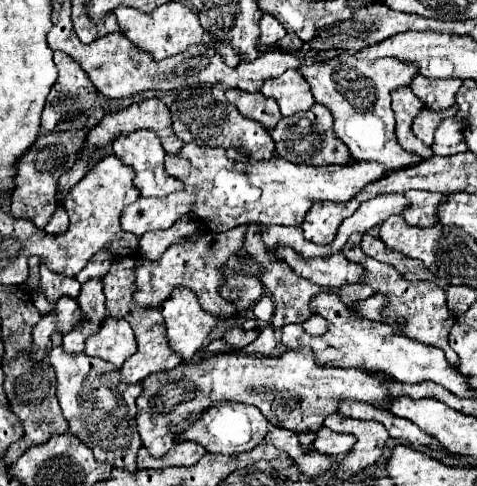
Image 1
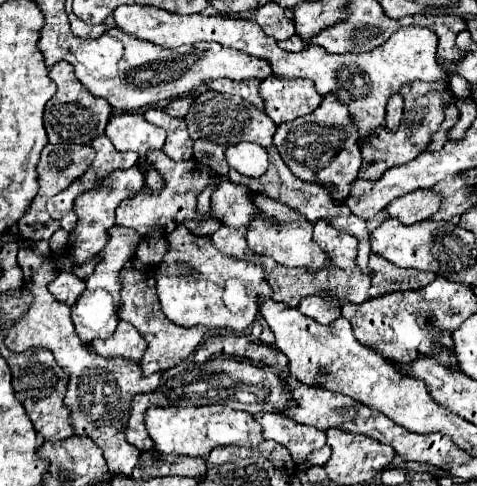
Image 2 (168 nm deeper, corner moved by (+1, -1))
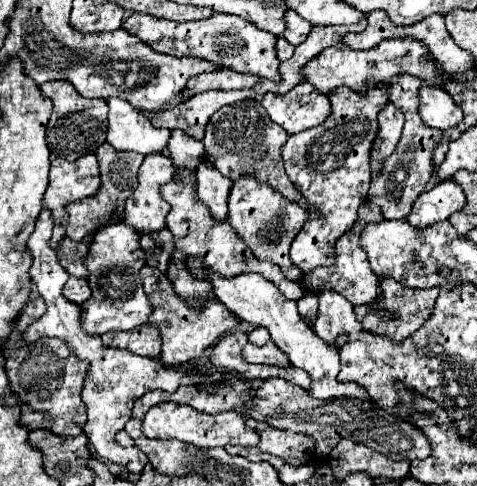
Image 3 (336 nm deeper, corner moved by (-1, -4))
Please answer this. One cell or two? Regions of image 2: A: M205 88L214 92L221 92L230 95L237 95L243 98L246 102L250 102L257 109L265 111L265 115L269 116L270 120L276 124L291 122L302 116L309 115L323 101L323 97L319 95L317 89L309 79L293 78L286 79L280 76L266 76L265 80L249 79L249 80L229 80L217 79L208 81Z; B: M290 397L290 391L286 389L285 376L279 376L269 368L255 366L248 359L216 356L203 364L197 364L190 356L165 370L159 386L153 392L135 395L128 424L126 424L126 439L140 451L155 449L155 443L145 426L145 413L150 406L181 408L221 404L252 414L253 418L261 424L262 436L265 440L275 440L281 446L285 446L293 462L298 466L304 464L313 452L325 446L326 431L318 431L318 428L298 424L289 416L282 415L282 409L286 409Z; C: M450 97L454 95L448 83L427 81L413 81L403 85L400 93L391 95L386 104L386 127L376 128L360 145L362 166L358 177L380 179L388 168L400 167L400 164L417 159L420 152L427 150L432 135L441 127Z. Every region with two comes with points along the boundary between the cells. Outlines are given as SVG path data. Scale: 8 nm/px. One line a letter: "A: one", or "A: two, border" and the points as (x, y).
A: two, border (260, 81), (259, 92), (263, 101), (263, 109)
B: two, border (281, 413), (258, 411), (253, 415)
C: two, border (400, 93), (403, 100), (402, 116), (393, 130), (385, 128)

